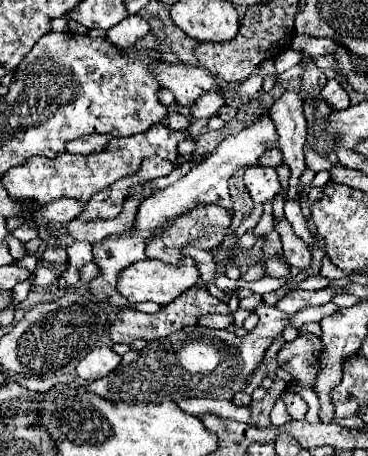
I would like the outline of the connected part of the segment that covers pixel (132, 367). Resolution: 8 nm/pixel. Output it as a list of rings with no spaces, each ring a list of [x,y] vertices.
[[[326,303],[318,307],[304,307],[296,315],[282,315],[276,306],[260,305],[256,309],[260,321],[244,337],[236,337],[226,329],[208,329],[202,325],[192,325],[188,329],[180,329],[180,333],[172,333],[172,337],[164,337],[164,345],[160,345],[160,339],[156,339],[140,351],[128,351],[122,357],[122,363],[110,375],[92,381],[86,389],[96,393],[98,397],[126,403],[178,403],[184,397],[232,399],[236,391],[244,389],[244,379],[262,361],[266,349],[272,345],[276,335],[282,335],[286,327],[300,329],[306,323],[322,321],[336,309],[338,307],[334,303]]]

